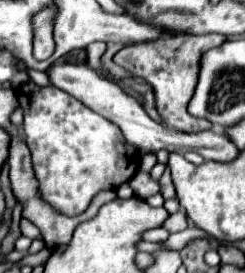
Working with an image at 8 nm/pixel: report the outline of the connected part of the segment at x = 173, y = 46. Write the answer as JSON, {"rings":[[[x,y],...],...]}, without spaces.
{"rings":[[[179,34],[173,38],[159,38],[157,42],[139,42],[139,44],[125,46],[113,56],[113,60],[133,76],[139,76],[151,84],[157,102],[157,112],[163,124],[179,132],[199,132],[211,128],[211,124],[205,122],[203,118],[193,118],[187,112],[187,104],[197,84],[201,54],[213,46],[219,46],[221,42],[225,42],[223,34],[207,34],[207,36]]]}

